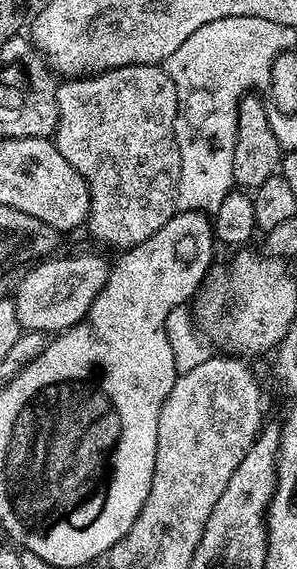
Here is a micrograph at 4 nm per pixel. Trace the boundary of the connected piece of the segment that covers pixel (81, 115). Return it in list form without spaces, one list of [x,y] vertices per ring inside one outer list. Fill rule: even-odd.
[[[129,64],[123,68],[109,68],[106,72],[97,73],[93,78],[70,78],[59,88],[56,88],[58,102],[58,124],[54,128],[53,142],[64,154],[64,162],[84,178],[84,182],[90,191],[90,214],[88,217],[88,229],[102,244],[110,248],[125,250],[152,238],[156,230],[160,230],[176,214],[176,193],[178,190],[178,175],[180,174],[180,150],[176,146],[176,134],[174,123],[178,117],[178,95],[172,78],[166,73],[165,67],[156,64]]]

